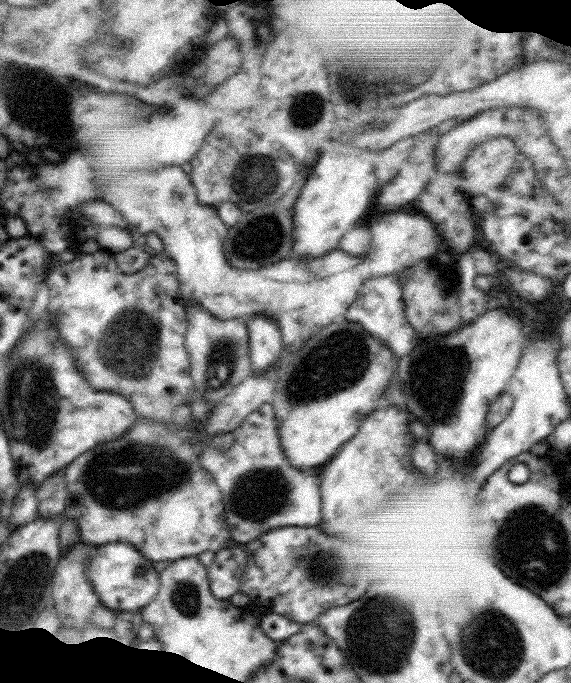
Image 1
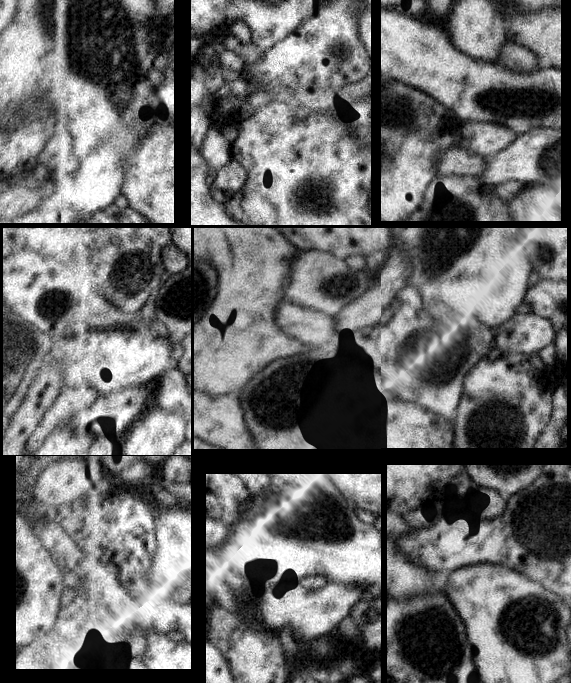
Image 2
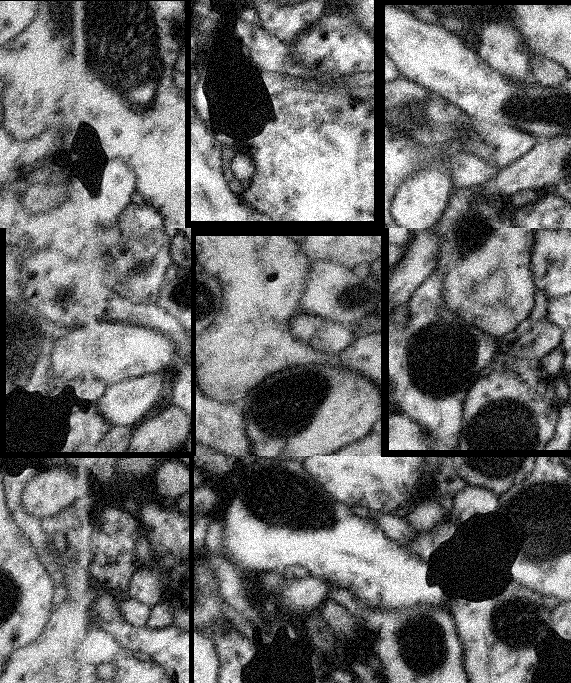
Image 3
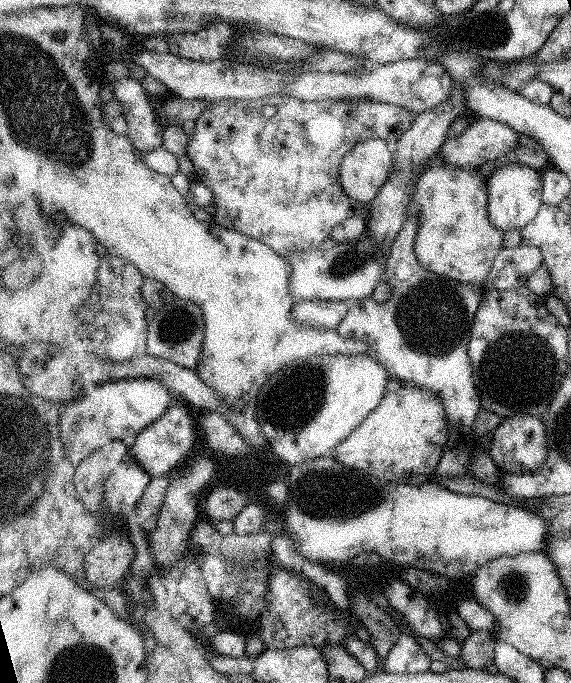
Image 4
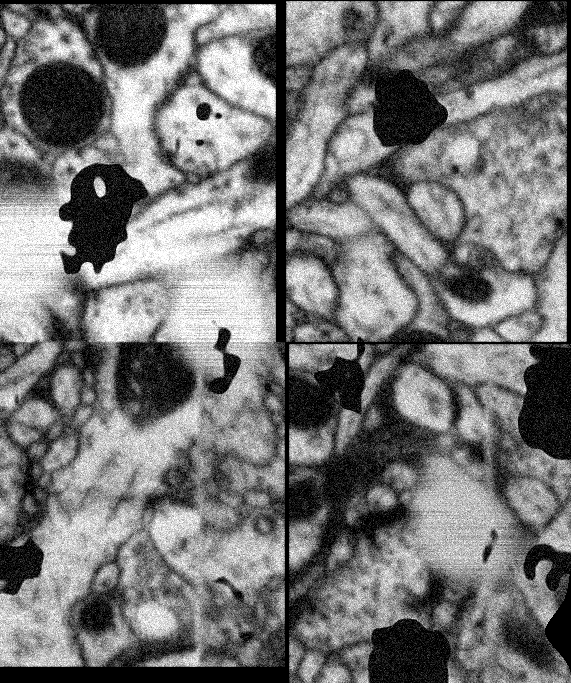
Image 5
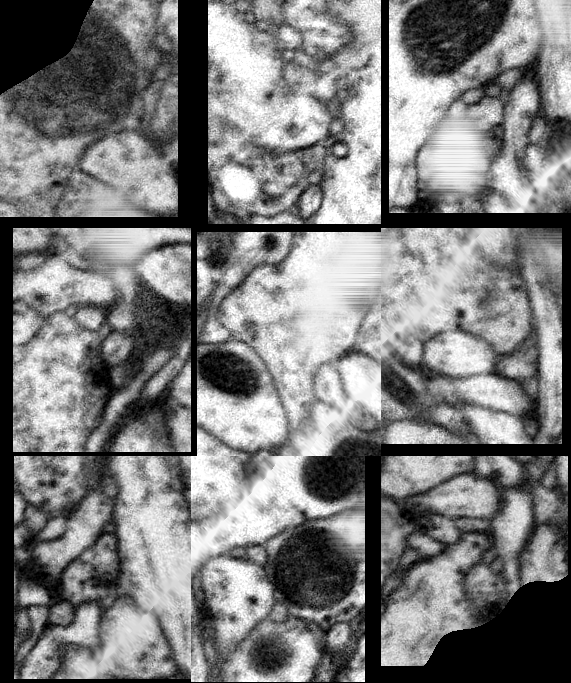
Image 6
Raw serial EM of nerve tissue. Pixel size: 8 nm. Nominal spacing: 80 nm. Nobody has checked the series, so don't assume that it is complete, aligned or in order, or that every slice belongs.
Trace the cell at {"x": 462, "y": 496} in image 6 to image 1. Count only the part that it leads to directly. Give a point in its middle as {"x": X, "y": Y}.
{"x": 123, "y": 582}

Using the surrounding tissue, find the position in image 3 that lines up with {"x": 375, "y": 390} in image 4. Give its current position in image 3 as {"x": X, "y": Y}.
{"x": 360, "y": 424}

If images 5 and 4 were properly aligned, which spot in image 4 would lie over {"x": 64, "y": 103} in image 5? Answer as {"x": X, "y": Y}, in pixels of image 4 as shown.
{"x": 517, "y": 369}

